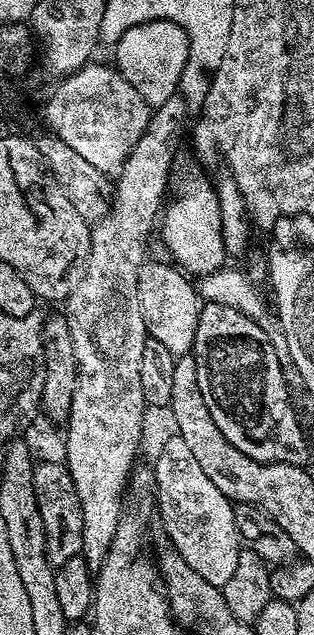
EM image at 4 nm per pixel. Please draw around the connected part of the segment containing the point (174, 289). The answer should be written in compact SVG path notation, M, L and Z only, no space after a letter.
M145 262L138 272L138 306L142 306L142 318L146 322L148 335L162 342L162 346L166 346L166 350L177 358L191 353L202 307L197 287L187 279L189 277L179 267L168 262Z

